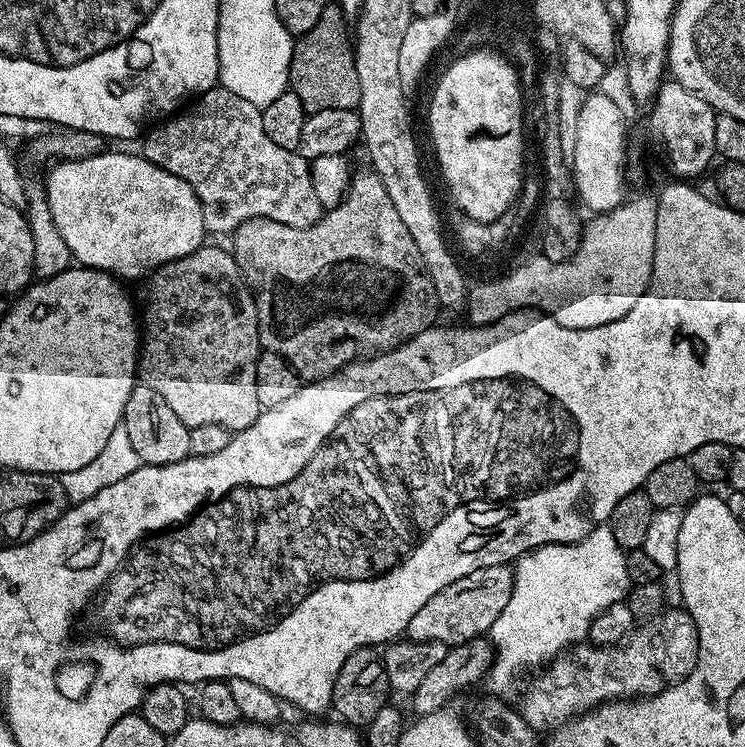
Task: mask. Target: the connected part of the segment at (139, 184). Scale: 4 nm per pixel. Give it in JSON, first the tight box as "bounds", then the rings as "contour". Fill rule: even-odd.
{"bounds":[46,150,205,281],"contour":[[[105,150],[98,156],[62,160],[51,167],[46,191],[52,225],[58,234],[62,234],[66,246],[70,246],[72,259],[77,265],[96,268],[99,272],[111,272],[125,281],[136,280],[198,250],[205,243],[204,219],[194,190],[181,176],[157,168],[143,155],[131,156],[128,152]]]}

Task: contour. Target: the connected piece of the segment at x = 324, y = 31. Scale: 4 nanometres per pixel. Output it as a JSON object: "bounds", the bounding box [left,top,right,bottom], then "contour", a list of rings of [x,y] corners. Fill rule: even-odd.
{"bounds":[288,2,362,113],"contour":[[[333,2],[322,10],[318,22],[310,26],[308,32],[303,32],[292,45],[292,57],[290,58],[290,70],[288,71],[288,86],[302,102],[305,113],[321,112],[322,110],[356,110],[359,109],[362,90],[358,86],[358,70],[354,55],[354,44],[350,39],[350,28],[346,25],[344,11],[339,3]]]}

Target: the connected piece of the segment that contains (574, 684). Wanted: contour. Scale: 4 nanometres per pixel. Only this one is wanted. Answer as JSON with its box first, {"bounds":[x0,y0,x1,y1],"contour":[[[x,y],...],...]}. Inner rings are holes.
{"bounds":[522,612,698,730],"contour":[[[667,612],[641,623],[619,646],[598,648],[591,642],[581,642],[541,667],[524,692],[522,711],[526,722],[538,730],[555,730],[602,704],[651,698],[680,683],[698,658],[698,630],[688,612]]]}

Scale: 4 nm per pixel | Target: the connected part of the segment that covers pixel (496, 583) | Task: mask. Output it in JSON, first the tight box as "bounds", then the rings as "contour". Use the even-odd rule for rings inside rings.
{"bounds":[407,564,513,646],"contour":[[[506,564],[479,568],[474,574],[466,574],[466,578],[458,578],[458,582],[450,582],[450,586],[438,590],[422,610],[411,613],[407,639],[453,646],[491,633],[498,614],[502,614],[506,602],[510,602],[513,583],[513,569]]]}

